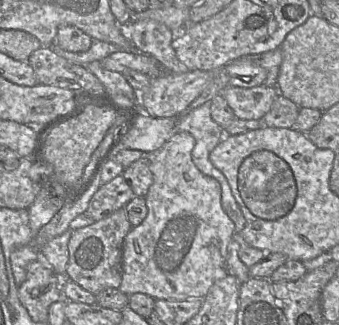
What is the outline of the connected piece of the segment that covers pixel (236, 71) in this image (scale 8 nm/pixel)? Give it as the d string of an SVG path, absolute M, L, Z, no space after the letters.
M243 56L231 61L225 67L229 76L229 86L252 88L262 85L268 70L257 64L252 56Z

